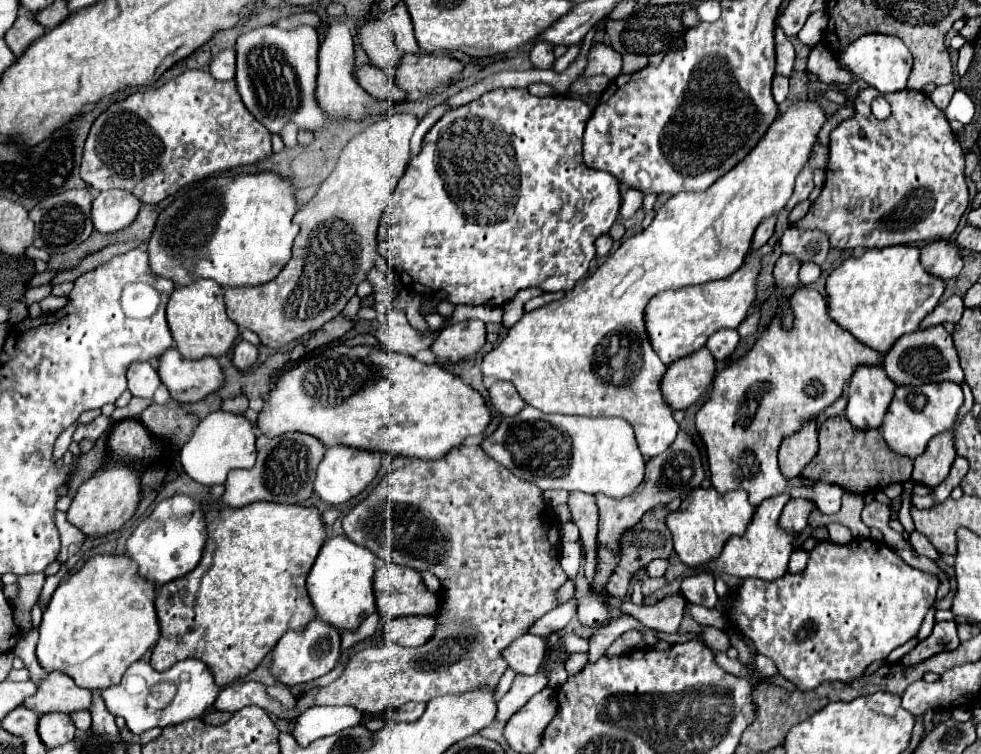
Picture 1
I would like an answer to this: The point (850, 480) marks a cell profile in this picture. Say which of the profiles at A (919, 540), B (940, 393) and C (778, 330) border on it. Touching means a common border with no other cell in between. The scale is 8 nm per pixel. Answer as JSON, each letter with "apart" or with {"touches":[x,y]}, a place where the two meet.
{"A":"apart","B":{"touches":[890,448]},"C":{"touches":[832,483]}}

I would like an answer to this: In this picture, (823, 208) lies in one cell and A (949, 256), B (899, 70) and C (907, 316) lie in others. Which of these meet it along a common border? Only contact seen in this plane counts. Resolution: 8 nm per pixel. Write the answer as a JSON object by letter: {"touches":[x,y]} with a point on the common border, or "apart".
{"A":{"touches":[937,239]},"B":{"touches":[885,92]},"C":{"touches":[888,246]}}

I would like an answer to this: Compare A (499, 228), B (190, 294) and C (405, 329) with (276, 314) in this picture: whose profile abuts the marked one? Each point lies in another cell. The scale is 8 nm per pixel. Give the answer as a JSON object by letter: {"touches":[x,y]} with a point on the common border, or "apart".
{"A":{"touches":[386,206]},"B":{"touches":[226,311]},"C":"apart"}

